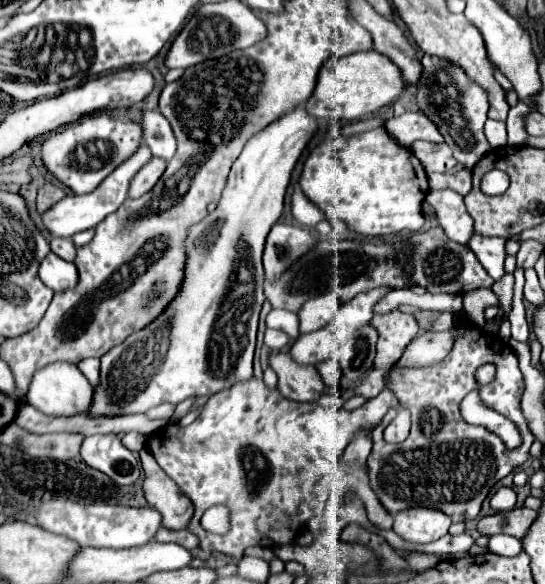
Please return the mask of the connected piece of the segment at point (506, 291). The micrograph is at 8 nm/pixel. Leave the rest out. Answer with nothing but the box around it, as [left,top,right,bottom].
[492,273,514,313]

